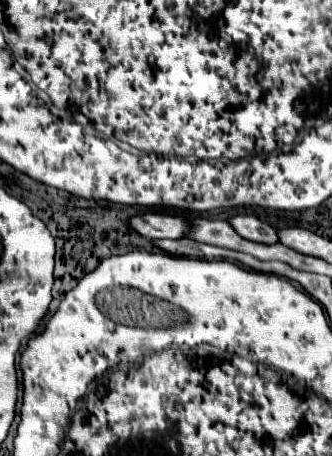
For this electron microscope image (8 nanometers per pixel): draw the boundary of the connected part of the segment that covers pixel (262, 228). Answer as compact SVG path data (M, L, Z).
M234 216L230 220L230 224L246 240L260 242L260 244L274 244L274 242L278 242L278 230L272 228L268 222L258 220L256 216Z

